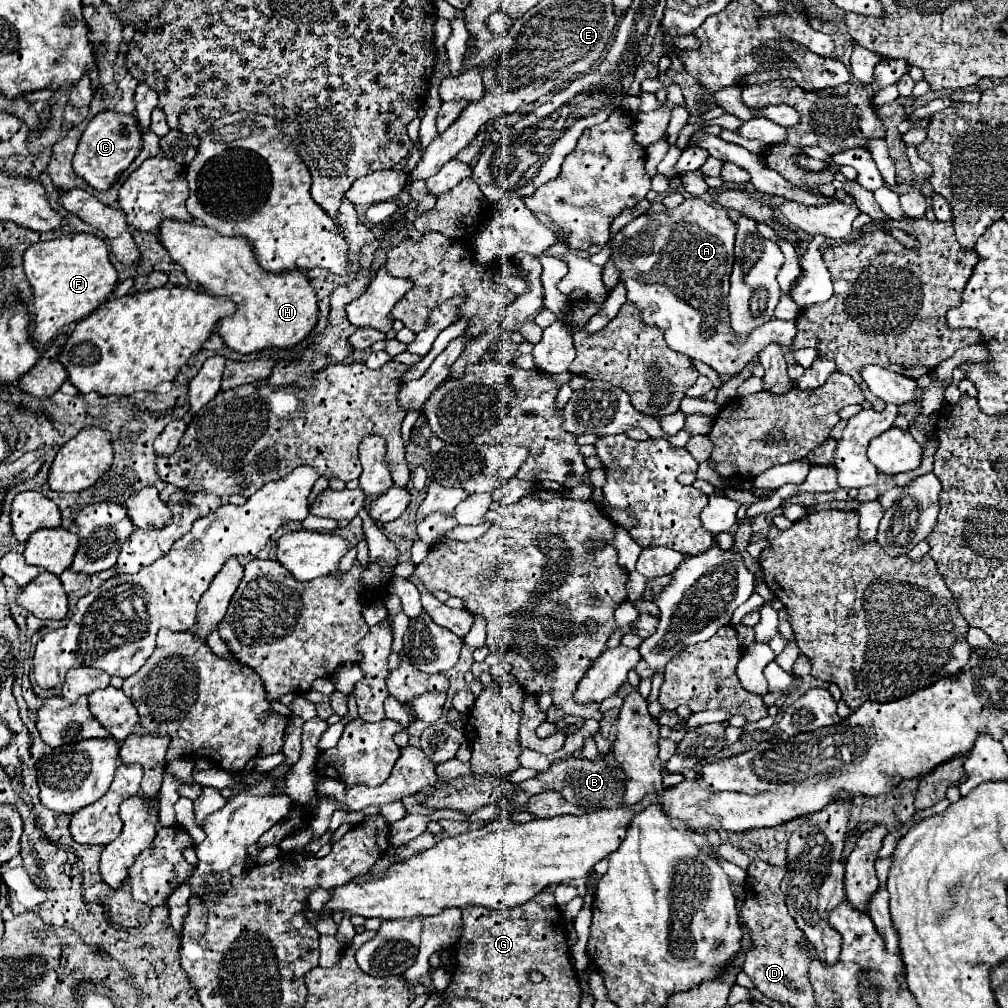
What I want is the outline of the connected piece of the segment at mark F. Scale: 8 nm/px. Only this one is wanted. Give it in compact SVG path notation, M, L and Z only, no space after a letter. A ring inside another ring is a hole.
M66 234L56 240L46 240L30 246L24 252L24 272L34 292L34 342L48 344L52 336L70 322L80 322L116 288L118 276L110 264L108 250L102 238L94 234Z

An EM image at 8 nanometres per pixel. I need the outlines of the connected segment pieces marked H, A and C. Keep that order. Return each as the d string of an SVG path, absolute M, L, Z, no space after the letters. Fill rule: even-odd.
M168 220L160 226L160 242L190 280L214 296L228 296L236 302L236 314L218 324L218 334L230 350L240 354L254 354L266 348L288 350L306 340L316 328L318 298L308 278L300 270L290 270L280 276L260 270L252 246L248 246L244 238L220 236L198 222Z
M686 198L678 208L666 208L662 202L654 202L648 212L628 222L620 232L610 238L610 258L620 272L620 280L626 286L626 298L636 304L642 322L660 328L664 332L666 344L672 350L682 352L692 360L702 360L718 374L728 376L738 374L752 358L760 354L760 350L768 342L780 342L782 346L790 346L796 334L796 324L792 320L772 318L772 322L764 324L762 330L756 330L746 344L740 344L736 342L736 338L732 338L726 296L730 288L728 278L734 264L734 236L736 224L730 220L728 212L722 206L714 208L702 198Z
M100 112L96 114L86 130L82 132L78 150L74 154L74 172L84 178L94 190L98 192L106 192L110 190L110 186L116 182L118 174L124 172L132 160L140 154L142 148L142 132L136 126L136 118L130 114L120 114L120 112Z

